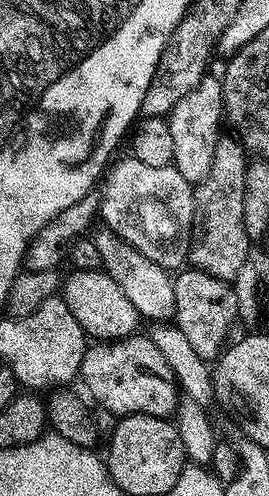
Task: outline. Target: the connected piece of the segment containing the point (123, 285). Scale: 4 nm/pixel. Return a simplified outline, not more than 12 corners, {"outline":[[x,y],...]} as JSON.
{"outline":[[106,229],[93,240],[143,320],[171,322],[171,274]]}

